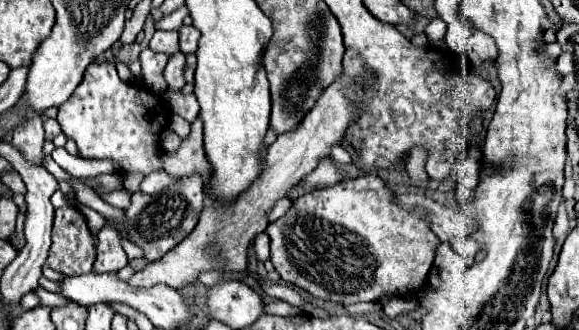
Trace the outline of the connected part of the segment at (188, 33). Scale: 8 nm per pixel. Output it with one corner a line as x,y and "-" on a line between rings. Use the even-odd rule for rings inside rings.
183,25
179,29
179,47
185,55
197,51
197,41
199,41
199,31
195,27
185,27

